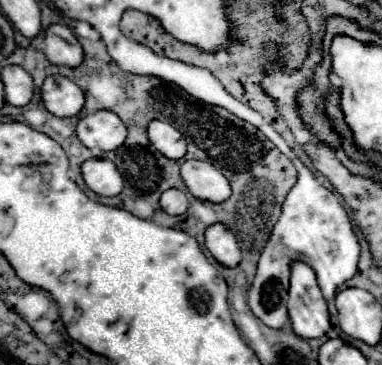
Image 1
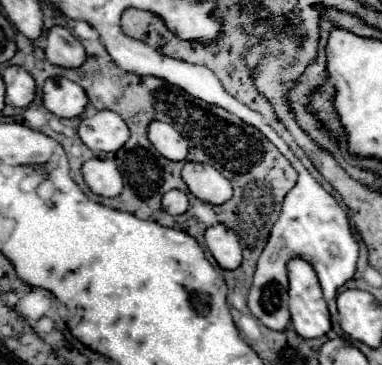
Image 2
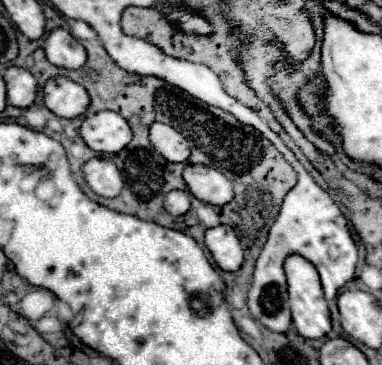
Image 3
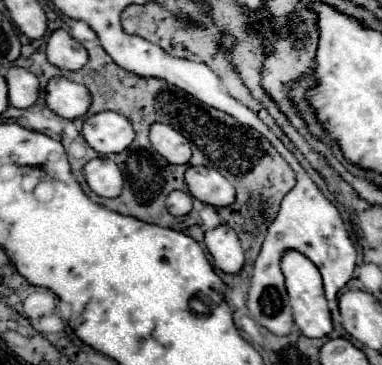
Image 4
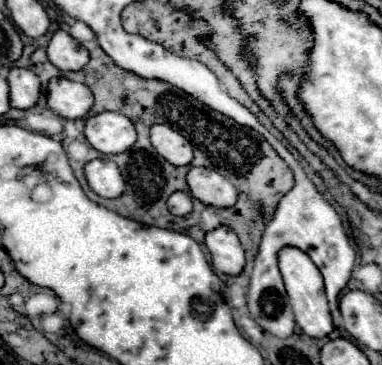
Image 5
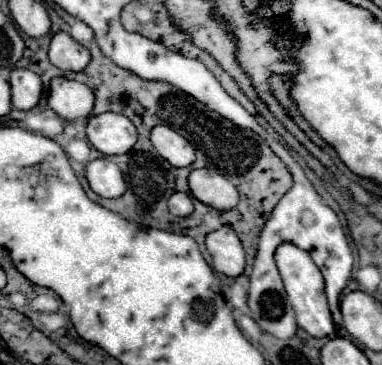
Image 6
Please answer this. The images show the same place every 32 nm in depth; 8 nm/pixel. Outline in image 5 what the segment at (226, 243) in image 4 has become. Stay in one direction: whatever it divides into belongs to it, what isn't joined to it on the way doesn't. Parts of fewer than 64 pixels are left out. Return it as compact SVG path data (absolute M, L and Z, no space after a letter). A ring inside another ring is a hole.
M218 226L216 230L206 234L206 248L212 257L212 268L216 272L224 272L236 276L244 268L244 250L236 232L228 226Z

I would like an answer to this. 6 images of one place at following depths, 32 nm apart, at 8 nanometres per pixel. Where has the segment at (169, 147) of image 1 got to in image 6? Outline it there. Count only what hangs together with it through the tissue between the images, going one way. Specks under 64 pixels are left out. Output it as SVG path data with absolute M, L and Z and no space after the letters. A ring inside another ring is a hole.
M166 124L152 128L150 140L152 140L156 152L162 158L166 158L172 166L180 168L180 166L190 166L194 162L192 144L188 144L188 140L184 136L180 136L172 128L168 128Z

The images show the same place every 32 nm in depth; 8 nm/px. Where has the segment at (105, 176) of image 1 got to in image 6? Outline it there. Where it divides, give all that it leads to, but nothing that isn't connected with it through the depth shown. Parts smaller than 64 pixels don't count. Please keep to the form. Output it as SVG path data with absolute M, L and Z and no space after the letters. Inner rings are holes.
M108 158L92 160L86 166L86 178L90 188L102 198L118 198L126 192L126 184L120 168Z

